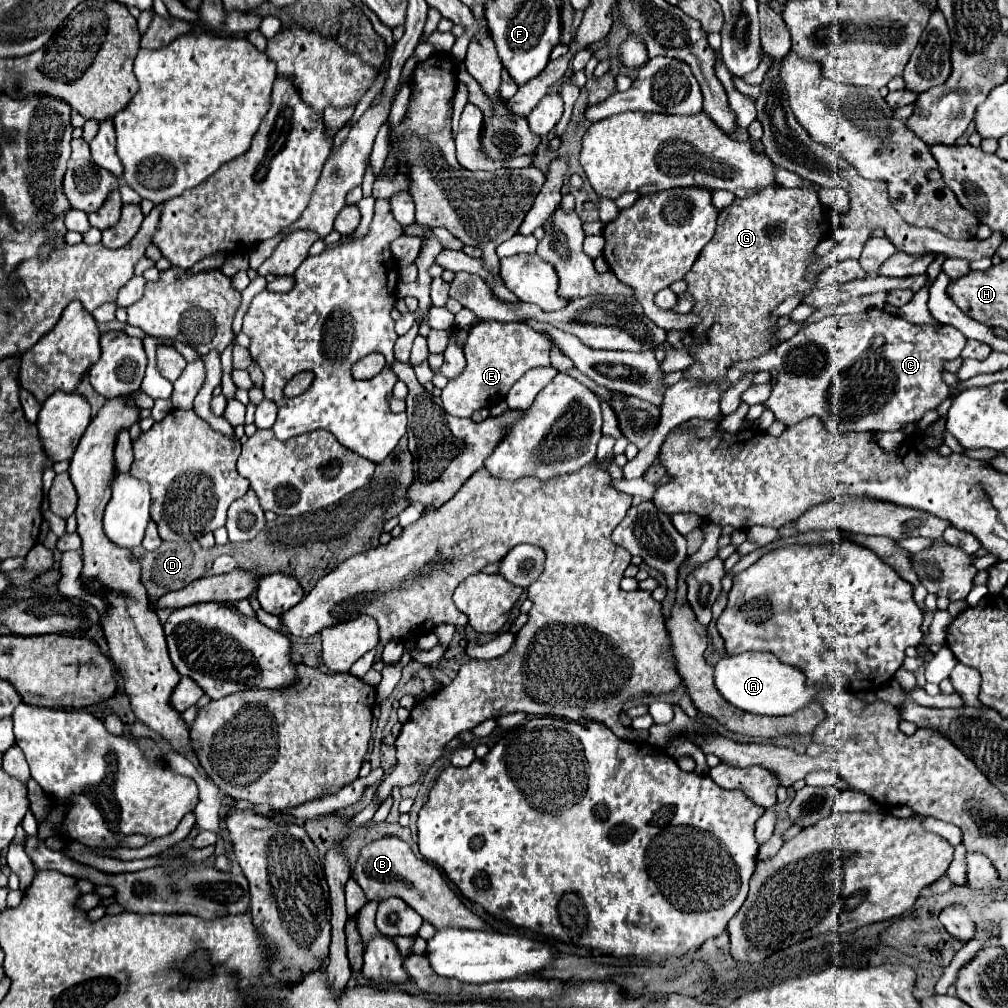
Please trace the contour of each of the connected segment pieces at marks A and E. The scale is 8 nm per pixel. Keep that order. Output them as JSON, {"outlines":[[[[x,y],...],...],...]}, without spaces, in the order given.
{"outlines":[[[[741,653],[721,657],[715,663],[715,687],[733,707],[755,715],[791,715],[809,705],[819,687],[807,687],[803,673],[791,665],[783,665],[771,653]]],[[[489,319],[475,323],[469,329],[463,353],[467,361],[465,369],[451,379],[441,393],[443,407],[455,417],[471,417],[477,409],[503,401],[513,383],[519,381],[529,369],[551,365],[551,343],[519,321]]]]}

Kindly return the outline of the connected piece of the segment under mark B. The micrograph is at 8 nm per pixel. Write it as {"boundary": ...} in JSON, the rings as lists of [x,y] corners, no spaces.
{"boundary":[[[385,835],[377,841],[367,843],[357,857],[357,863],[353,869],[353,879],[361,885],[367,899],[381,901],[387,897],[399,897],[409,907],[413,907],[425,921],[433,923],[435,929],[439,929],[439,927],[483,929],[485,927],[485,923],[477,915],[473,915],[459,901],[459,897],[449,889],[449,885],[445,883],[439,869],[425,859],[417,859],[415,853],[411,851],[411,847],[399,837]]]}

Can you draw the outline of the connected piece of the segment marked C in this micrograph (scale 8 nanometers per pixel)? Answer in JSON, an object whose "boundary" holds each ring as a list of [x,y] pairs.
{"boundary":[[[869,311],[869,319],[853,319],[851,315],[831,315],[817,323],[811,323],[797,331],[789,341],[779,343],[779,347],[747,361],[737,361],[729,371],[723,383],[705,383],[697,379],[687,379],[671,385],[667,389],[667,399],[661,407],[661,421],[659,431],[655,431],[651,443],[639,451],[637,459],[627,463],[623,469],[625,479],[635,479],[645,473],[645,469],[651,465],[651,459],[655,459],[659,447],[663,445],[667,433],[677,427],[681,421],[687,421],[691,417],[719,417],[719,399],[721,393],[739,383],[747,373],[757,371],[771,371],[771,395],[763,403],[769,411],[773,411],[775,419],[781,421],[785,427],[791,427],[807,417],[819,417],[823,425],[837,435],[847,435],[851,431],[901,431],[909,423],[917,423],[927,411],[937,409],[947,397],[949,387],[943,381],[943,363],[949,359],[957,359],[961,349],[965,347],[967,337],[955,329],[953,325],[913,325],[905,321],[899,315],[893,315],[889,311]]]}

